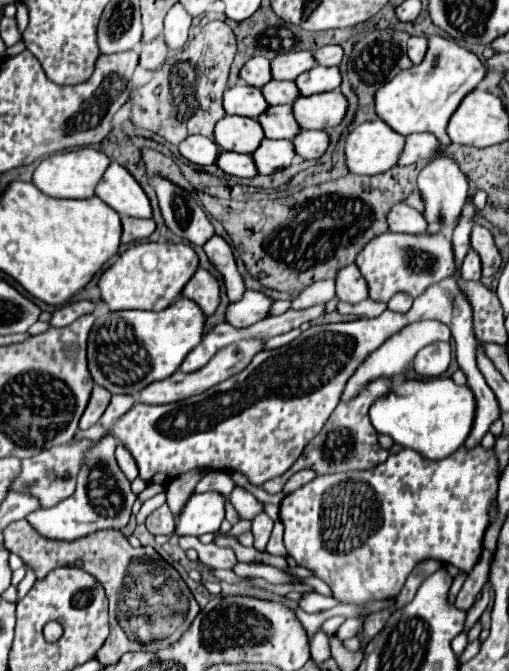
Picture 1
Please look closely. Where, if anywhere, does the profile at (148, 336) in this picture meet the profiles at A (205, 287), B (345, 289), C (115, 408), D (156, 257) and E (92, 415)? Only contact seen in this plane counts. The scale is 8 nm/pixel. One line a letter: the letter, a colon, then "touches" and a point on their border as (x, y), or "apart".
A: touches (195, 303)
B: apart
C: touches (124, 394)
D: touches (143, 309)
E: touches (103, 387)

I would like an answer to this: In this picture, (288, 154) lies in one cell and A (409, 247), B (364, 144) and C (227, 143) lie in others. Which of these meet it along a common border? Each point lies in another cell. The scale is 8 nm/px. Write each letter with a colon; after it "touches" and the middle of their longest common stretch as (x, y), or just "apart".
A: apart
B: apart
C: touches (258, 147)

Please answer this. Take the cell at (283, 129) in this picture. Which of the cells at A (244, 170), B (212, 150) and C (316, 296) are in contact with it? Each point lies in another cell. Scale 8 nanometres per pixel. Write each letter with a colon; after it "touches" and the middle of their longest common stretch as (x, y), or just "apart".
A: apart
B: apart
C: apart

